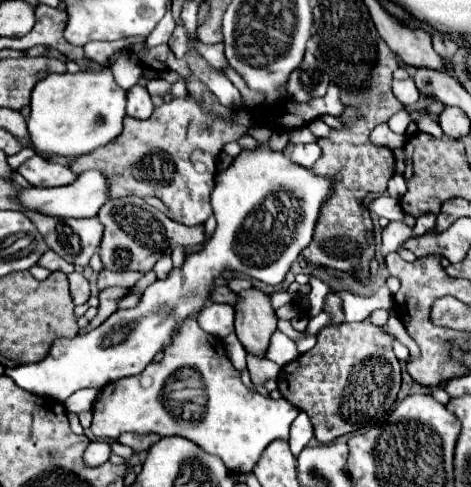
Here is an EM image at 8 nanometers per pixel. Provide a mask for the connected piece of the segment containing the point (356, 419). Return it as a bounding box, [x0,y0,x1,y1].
[278,319,400,443]

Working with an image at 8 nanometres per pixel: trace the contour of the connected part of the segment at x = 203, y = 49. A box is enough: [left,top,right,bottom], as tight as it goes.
[194,39,228,71]

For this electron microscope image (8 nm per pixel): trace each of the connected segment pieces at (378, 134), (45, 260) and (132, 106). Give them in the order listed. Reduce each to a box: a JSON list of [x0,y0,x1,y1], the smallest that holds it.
[[370,123,404,149],[38,251,74,273],[126,83,154,119]]

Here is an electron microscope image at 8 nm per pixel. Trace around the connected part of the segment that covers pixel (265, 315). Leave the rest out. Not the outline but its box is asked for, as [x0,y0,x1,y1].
[236,289,276,357]

